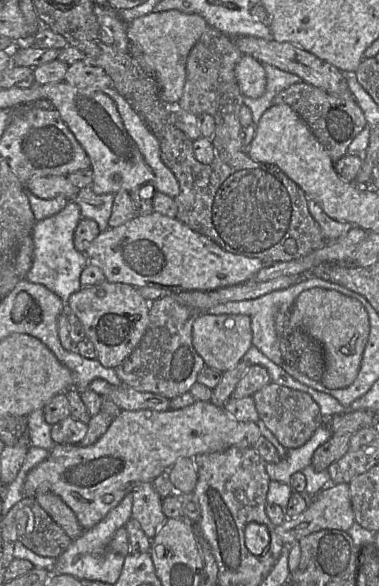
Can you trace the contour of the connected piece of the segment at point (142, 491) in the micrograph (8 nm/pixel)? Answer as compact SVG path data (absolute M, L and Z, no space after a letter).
M144 482L132 490L132 517L136 519L145 534L152 539L160 526L166 521L162 509L162 497L153 482Z

